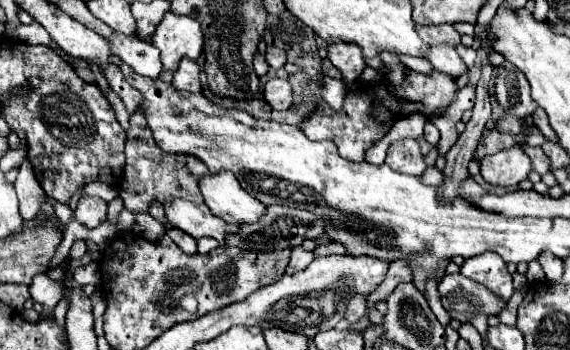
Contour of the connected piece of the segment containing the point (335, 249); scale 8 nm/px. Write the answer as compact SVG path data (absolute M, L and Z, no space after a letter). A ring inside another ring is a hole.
M331 241L327 245L319 245L313 253L315 253L315 257L323 257L323 255L349 255L347 249L343 249L343 245L339 245L339 241Z

